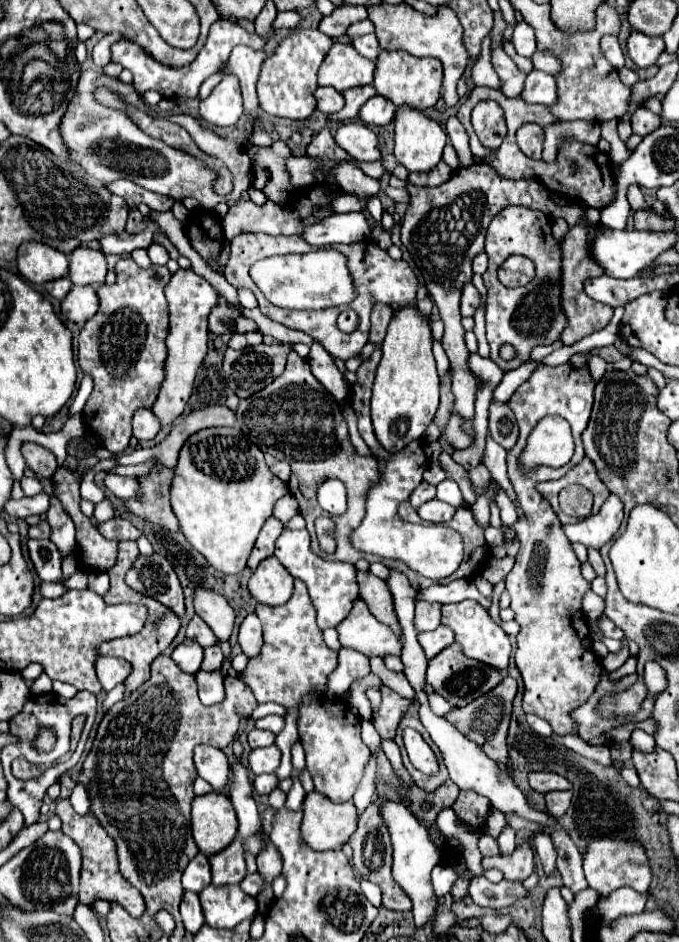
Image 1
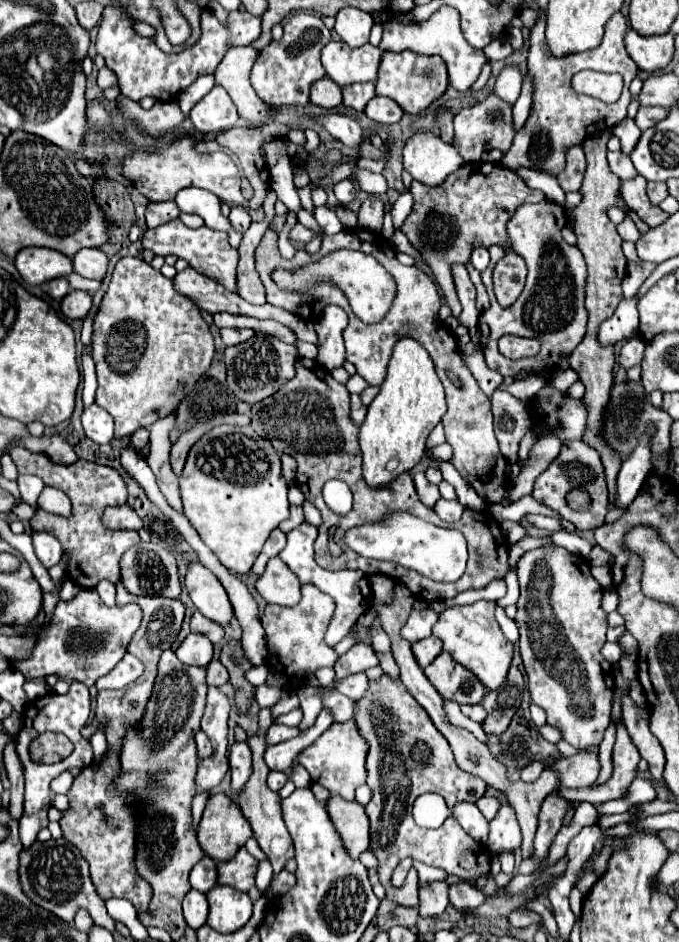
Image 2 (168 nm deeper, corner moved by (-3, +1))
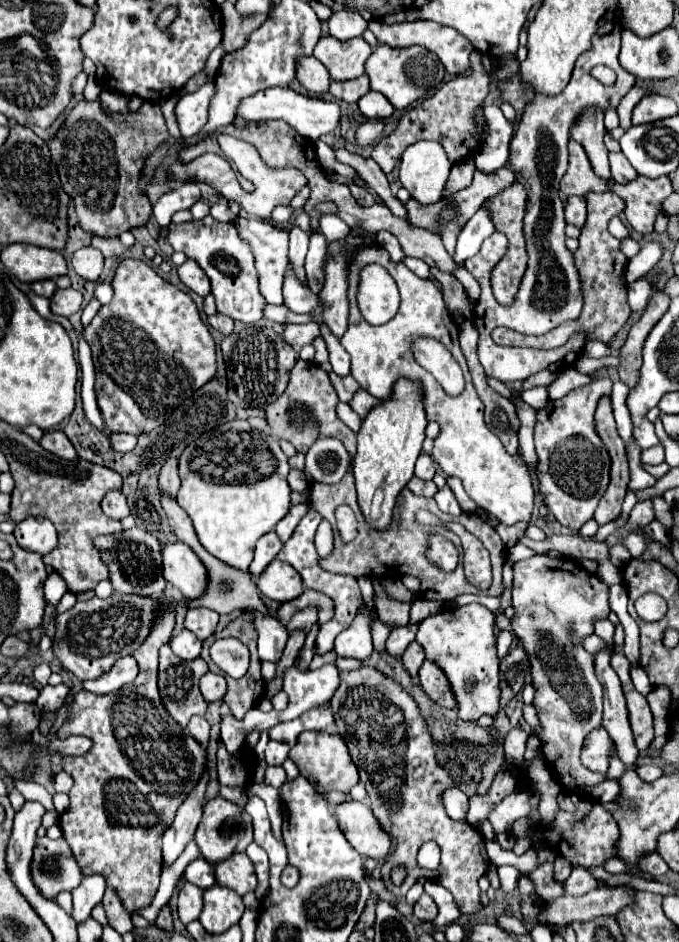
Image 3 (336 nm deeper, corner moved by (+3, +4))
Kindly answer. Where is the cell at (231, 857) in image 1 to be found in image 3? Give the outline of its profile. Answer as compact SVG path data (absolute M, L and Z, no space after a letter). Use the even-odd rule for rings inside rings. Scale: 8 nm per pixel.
M240 852L226 858L226 862L218 862L214 866L216 872L216 884L236 890L240 896L256 888L256 874L252 860Z

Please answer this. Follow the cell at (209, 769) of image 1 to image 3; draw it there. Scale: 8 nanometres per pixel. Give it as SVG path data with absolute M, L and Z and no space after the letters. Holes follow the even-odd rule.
M194 716L188 724L188 734L200 744L200 746L206 746L208 744L208 738L210 738L210 724L206 722L206 718L202 716Z

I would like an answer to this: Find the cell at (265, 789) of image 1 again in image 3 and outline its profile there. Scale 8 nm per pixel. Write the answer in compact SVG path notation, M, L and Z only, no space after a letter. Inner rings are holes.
M268 766L266 768L266 774L264 774L264 782L274 786L274 788L280 788L284 782L286 782L286 772L282 766Z

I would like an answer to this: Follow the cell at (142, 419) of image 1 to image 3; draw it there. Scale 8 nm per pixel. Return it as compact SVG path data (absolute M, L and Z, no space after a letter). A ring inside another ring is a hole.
M112 434L110 436L112 448L118 452L130 452L136 446L136 436L134 434Z

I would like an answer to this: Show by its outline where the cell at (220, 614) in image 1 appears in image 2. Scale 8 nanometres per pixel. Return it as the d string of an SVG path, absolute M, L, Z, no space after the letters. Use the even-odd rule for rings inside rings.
M192 561L188 565L184 585L188 589L188 595L190 595L192 603L208 619L212 619L212 621L216 621L220 625L226 625L234 617L230 599L228 599L224 587L222 587L222 583L202 563Z

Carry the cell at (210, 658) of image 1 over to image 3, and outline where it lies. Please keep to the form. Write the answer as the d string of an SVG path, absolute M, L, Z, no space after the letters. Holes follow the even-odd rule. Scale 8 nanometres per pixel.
M206 672L200 678L200 690L208 702L220 700L226 694L226 678L220 674L214 674L214 672Z

